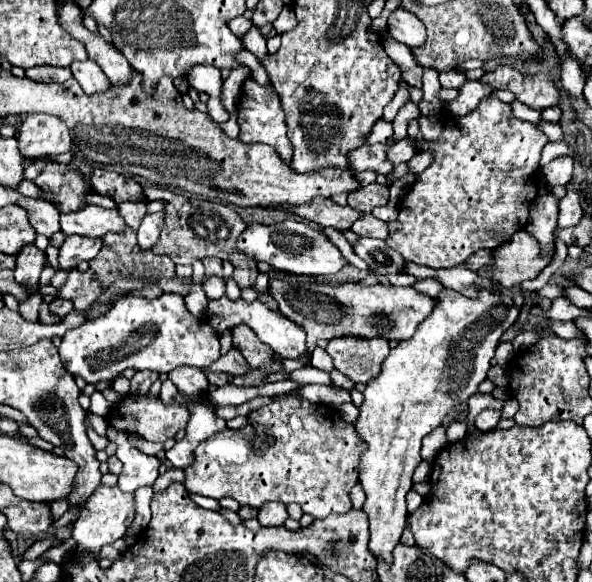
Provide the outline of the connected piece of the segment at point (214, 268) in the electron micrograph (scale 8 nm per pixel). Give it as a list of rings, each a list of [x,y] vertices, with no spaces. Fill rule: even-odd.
[[[205,258],[205,278],[209,276],[223,276],[223,262],[219,258]]]

